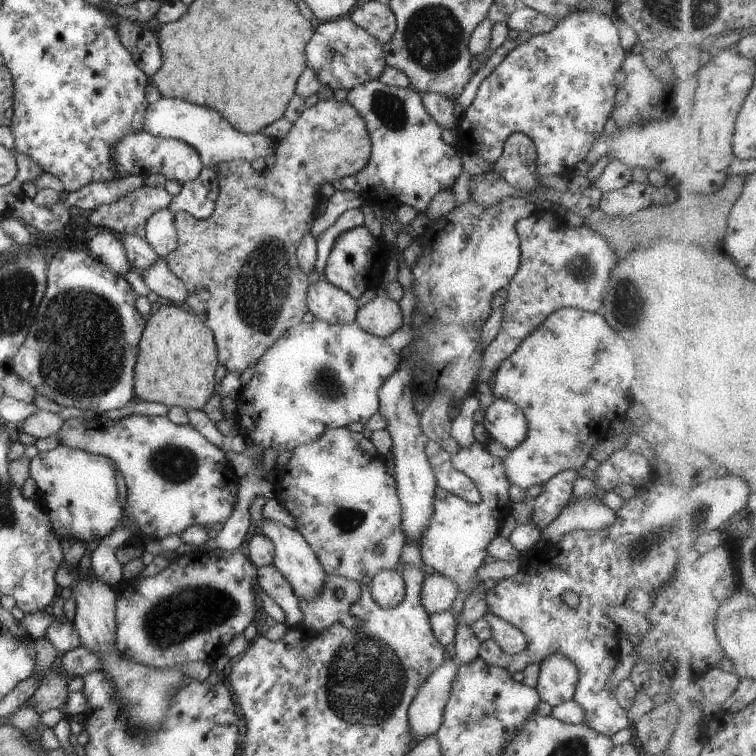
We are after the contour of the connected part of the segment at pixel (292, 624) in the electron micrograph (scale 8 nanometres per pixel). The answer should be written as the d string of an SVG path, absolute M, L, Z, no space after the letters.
M266 565L256 568L255 579L262 592L274 600L277 606L285 613L284 624L287 629L297 629L302 618L297 607L298 598L294 596L292 589L283 579L283 576L273 565Z

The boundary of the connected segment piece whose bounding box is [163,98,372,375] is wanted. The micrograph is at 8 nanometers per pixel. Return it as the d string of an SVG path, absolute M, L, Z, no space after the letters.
M334 98L329 100L319 100L311 107L305 107L302 114L291 123L291 129L285 138L275 141L274 155L275 165L271 168L265 168L261 173L254 172L250 164L241 160L224 161L215 168L218 172L218 194L216 197L215 208L211 216L205 219L195 219L187 212L177 212L173 215L173 225L176 233L176 246L172 252L169 252L164 258L169 271L183 282L186 298L185 304L191 309L191 313L203 322L211 330L214 344L216 347L216 358L219 365L225 367L227 373L241 375L241 373L251 364L255 363L271 347L271 344L277 340L283 332L286 332L291 326L298 324L303 315L308 312L306 306L306 289L308 286L308 276L303 273L297 265L294 254L297 244L305 231L312 225L315 220L316 207L319 204L319 187L324 183L333 183L342 177L354 174L367 165L371 151L370 137L368 136L363 118L351 107L346 101L337 102Z

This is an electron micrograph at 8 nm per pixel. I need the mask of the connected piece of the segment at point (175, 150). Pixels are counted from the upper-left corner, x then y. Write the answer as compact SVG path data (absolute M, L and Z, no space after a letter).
M138 131L123 136L110 149L110 160L119 175L136 175L146 178L148 175L160 174L166 180L174 180L179 185L195 179L204 168L197 152L187 144L176 139L161 139L146 131Z

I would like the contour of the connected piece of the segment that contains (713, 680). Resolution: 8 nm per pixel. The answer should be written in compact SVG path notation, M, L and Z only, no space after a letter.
M712 668L703 678L699 678L692 684L699 686L705 694L705 711L712 715L722 709L722 706L738 690L740 678L733 671L724 672L718 668Z

